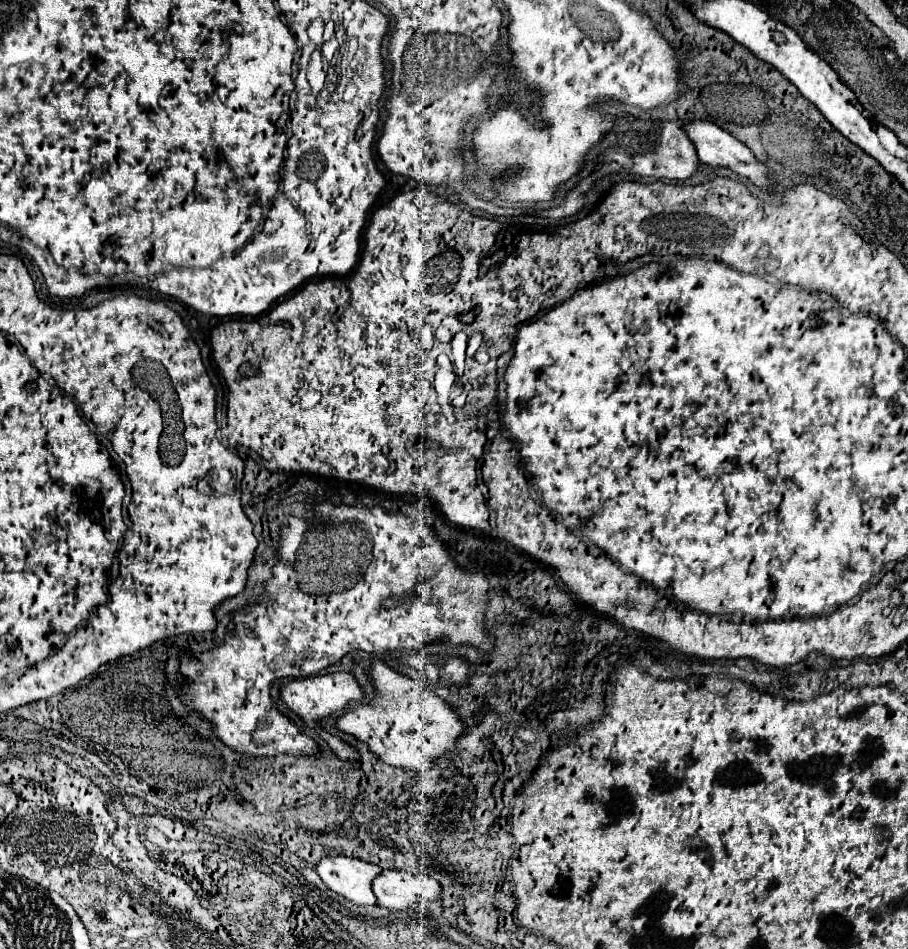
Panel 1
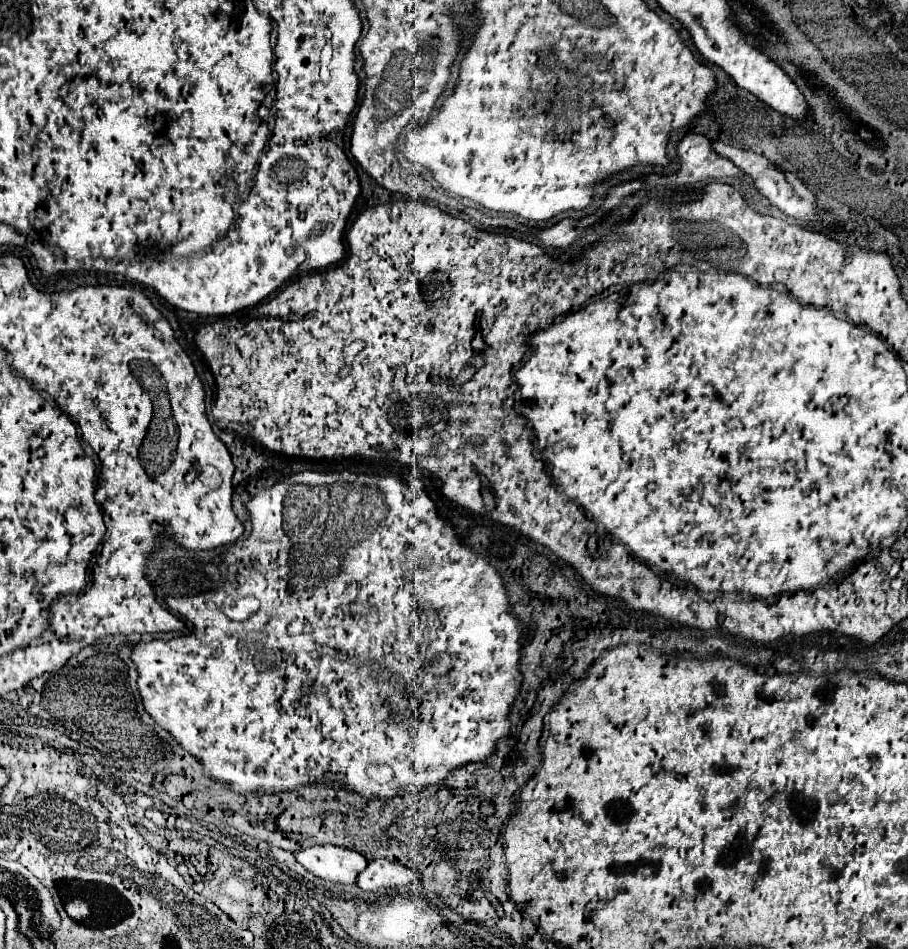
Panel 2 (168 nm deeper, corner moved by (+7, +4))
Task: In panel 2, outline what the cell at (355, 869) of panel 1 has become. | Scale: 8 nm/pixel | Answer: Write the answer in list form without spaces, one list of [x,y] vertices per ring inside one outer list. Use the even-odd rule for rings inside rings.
[[[321,844],[299,850],[295,852],[295,858],[315,876],[339,884],[355,884],[357,874],[367,864],[359,852],[335,844]]]

